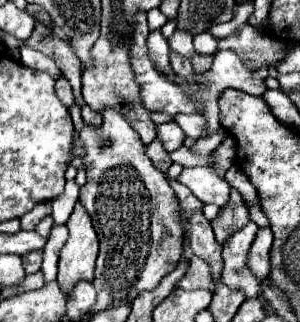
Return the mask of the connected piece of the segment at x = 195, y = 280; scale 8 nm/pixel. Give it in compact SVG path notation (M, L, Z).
M193 256L189 260L189 268L187 268L187 274L183 276L183 280L179 280L177 288L207 288L207 290L215 290L215 284L211 282L211 276L209 276L209 266L205 260Z

